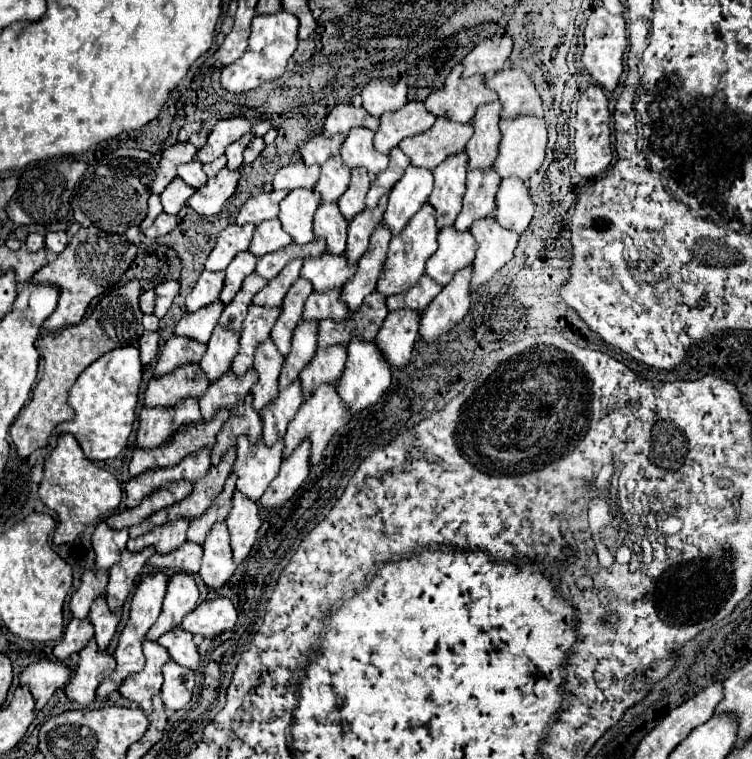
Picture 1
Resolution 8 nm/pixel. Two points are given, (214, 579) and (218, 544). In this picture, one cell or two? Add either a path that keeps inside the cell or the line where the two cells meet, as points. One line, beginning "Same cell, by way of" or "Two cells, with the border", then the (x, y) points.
Same cell, by way of (217, 579)

